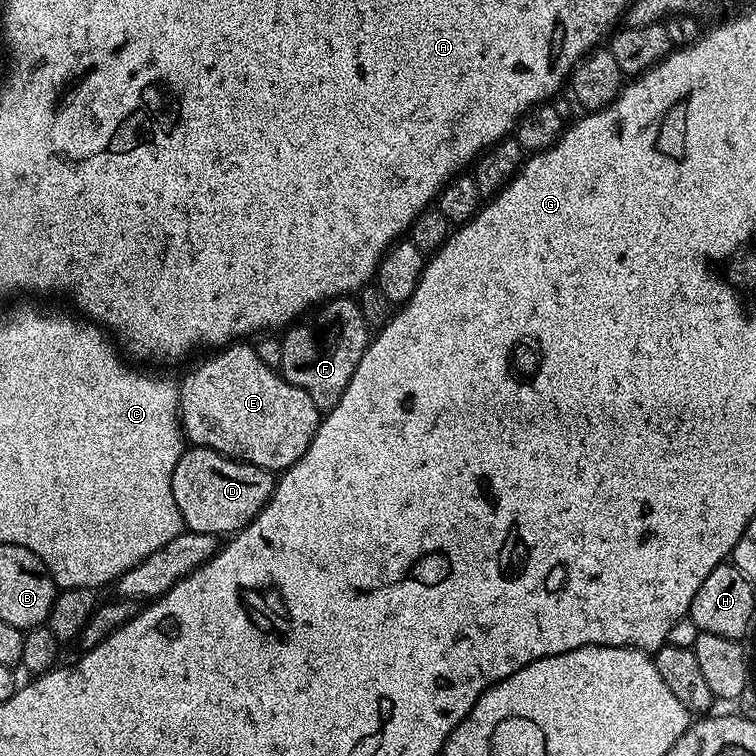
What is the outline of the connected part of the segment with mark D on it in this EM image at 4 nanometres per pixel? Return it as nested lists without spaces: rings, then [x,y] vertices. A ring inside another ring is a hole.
[[[195,446],[185,447],[172,475],[174,502],[178,502],[185,529],[215,538],[227,537],[245,528],[264,509],[276,482],[277,477],[266,468],[231,460],[220,452]]]

